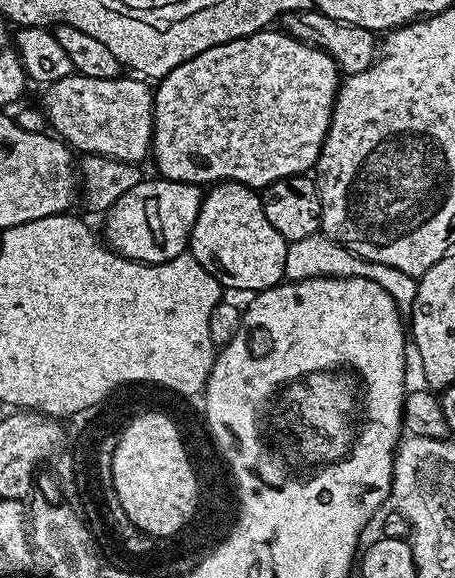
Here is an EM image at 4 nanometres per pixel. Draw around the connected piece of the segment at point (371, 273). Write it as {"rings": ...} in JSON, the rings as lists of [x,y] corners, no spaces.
{"rings":[[[318,233],[311,237],[303,237],[299,241],[289,243],[287,249],[287,261],[285,262],[285,279],[318,279],[319,277],[363,277],[373,279],[397,303],[397,308],[402,313],[409,313],[413,310],[415,293],[417,292],[417,279],[407,273],[399,273],[399,269],[391,269],[387,265],[379,265],[351,253],[343,245],[339,245],[334,239],[329,239],[324,233]]]}

